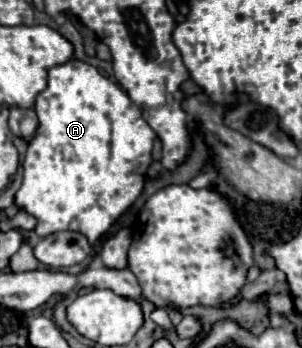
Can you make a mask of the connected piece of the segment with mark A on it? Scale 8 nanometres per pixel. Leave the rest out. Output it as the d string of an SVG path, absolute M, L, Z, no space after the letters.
M70 60L48 72L48 86L38 96L34 110L40 126L34 140L28 144L22 164L24 178L20 190L16 192L16 204L36 216L38 226L34 232L38 236L74 230L84 234L90 242L96 242L140 196L146 170L152 162L150 152L156 134L128 94L82 60Z

